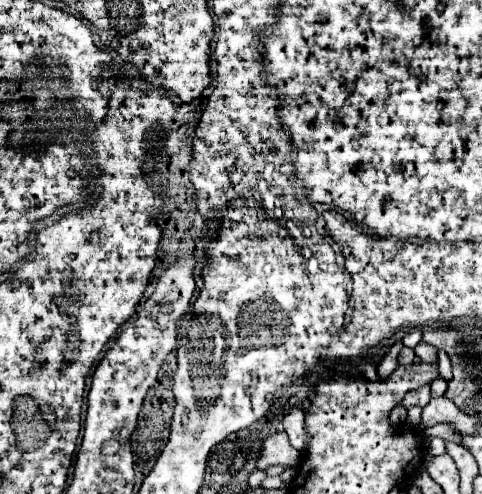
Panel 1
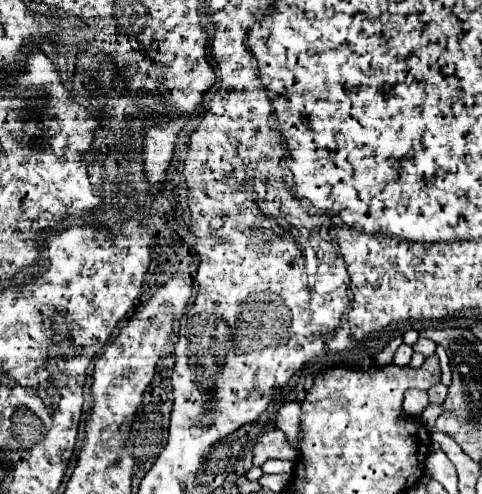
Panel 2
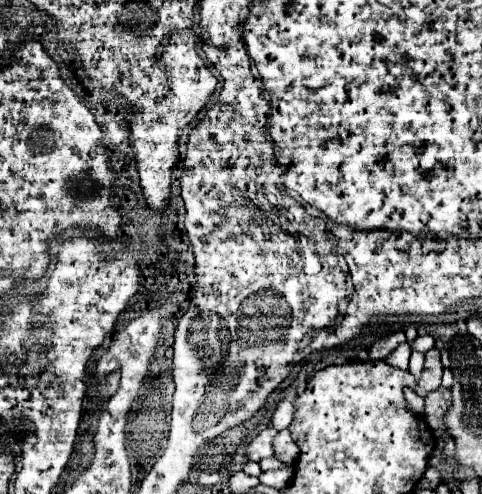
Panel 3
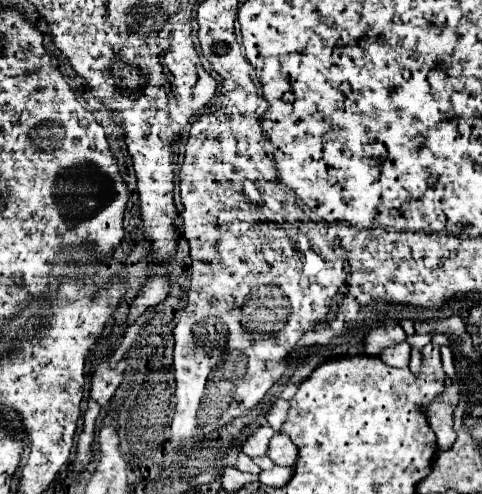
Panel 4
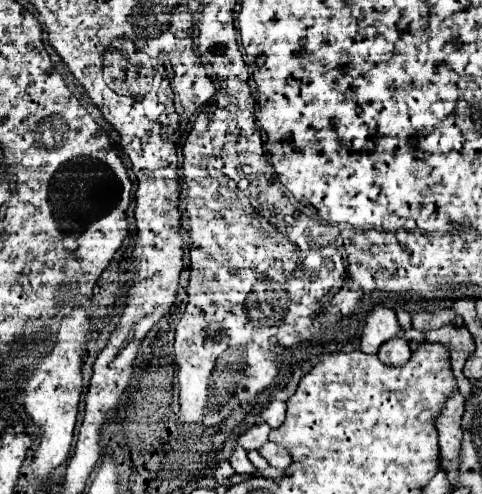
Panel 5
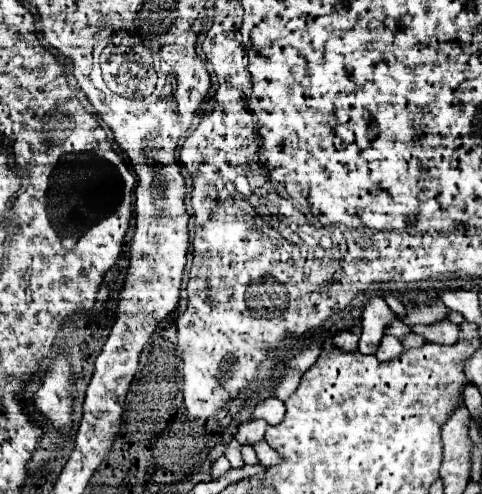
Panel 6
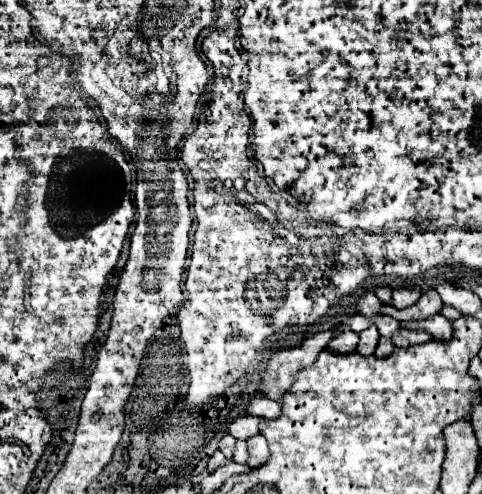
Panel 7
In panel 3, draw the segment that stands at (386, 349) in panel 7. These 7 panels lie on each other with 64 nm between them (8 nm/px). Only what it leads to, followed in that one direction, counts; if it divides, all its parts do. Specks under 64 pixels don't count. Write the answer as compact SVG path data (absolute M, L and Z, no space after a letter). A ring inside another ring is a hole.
M404 342L404 344L400 344L400 346L392 352L392 356L390 356L386 362L388 362L390 366L396 366L396 368L402 368L402 370L408 370L408 358L410 358L410 354L412 354L410 344Z

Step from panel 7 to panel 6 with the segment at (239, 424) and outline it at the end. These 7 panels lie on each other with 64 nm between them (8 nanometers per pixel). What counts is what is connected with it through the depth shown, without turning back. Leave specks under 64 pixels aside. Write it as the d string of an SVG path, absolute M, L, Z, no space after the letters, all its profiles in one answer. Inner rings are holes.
M250 420L250 422L238 426L234 438L236 438L240 444L256 444L256 442L264 440L266 428L268 428L268 424L266 424L264 420Z

